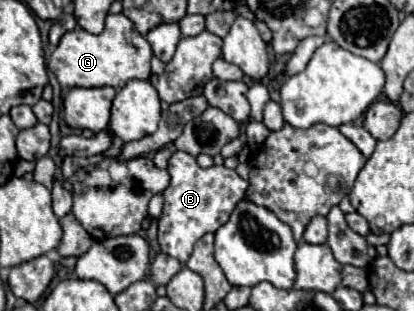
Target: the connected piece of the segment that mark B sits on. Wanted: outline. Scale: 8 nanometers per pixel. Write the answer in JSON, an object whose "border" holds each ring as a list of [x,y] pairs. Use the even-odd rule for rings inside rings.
{"border":[[[179,150],[173,152],[167,170],[171,176],[171,184],[163,192],[165,204],[159,218],[159,244],[165,254],[185,264],[193,252],[195,242],[207,232],[217,232],[229,220],[231,212],[245,198],[247,180],[225,166],[201,168],[193,156]]]}

